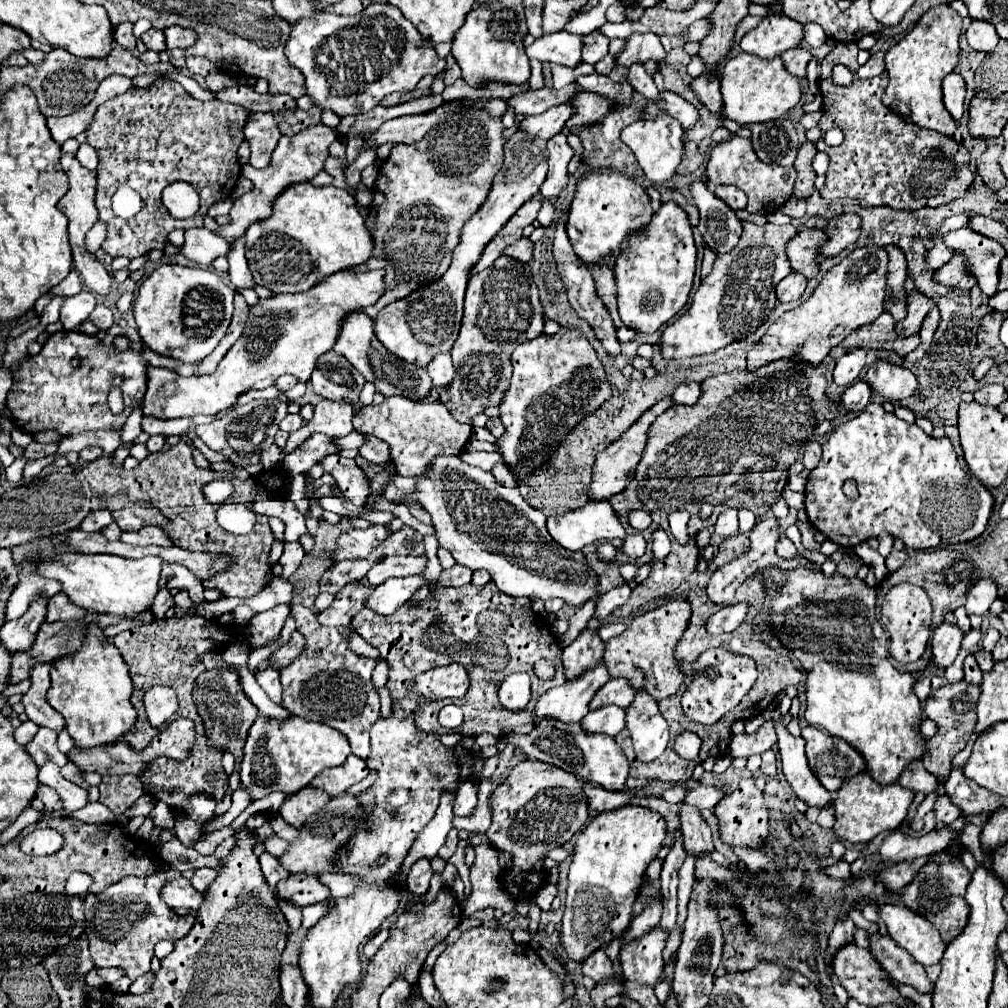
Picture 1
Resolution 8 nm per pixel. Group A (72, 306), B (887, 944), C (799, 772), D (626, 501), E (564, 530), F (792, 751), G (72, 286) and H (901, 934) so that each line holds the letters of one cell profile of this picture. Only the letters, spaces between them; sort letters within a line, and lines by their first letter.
A
B
C F
D
E
G
H

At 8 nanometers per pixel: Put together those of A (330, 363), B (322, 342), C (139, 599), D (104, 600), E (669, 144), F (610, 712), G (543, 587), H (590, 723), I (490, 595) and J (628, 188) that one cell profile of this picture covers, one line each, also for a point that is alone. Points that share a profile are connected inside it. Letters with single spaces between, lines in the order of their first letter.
A
B
C D
E
F H
G
I
J

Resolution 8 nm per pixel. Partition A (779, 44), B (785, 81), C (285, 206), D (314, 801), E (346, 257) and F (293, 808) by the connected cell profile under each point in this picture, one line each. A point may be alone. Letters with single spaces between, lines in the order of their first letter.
A
B
C E
D F

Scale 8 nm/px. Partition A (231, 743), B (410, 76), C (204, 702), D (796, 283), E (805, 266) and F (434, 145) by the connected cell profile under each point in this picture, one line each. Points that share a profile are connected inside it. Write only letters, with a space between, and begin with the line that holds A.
A C
B
D
E
F

